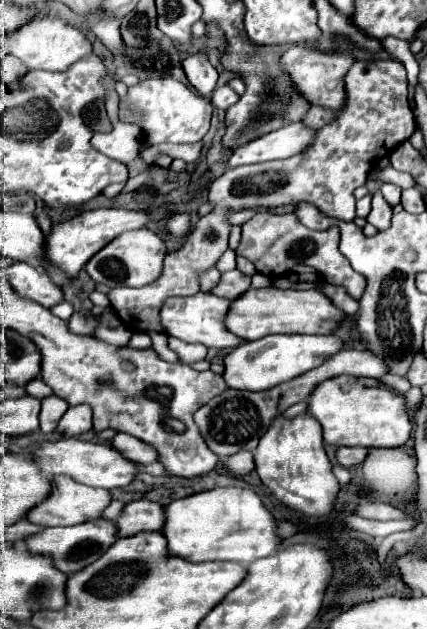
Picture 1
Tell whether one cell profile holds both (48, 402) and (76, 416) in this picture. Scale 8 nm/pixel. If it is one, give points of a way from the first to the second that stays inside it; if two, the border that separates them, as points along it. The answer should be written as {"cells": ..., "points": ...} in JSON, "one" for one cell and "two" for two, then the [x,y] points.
{"cells":"two","points":[[55,432],[58,423],[60,422],[60,419],[62,419],[64,413],[68,411],[69,406]]}

